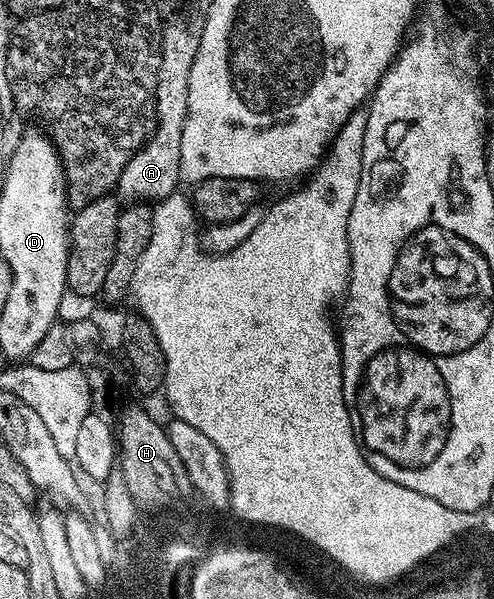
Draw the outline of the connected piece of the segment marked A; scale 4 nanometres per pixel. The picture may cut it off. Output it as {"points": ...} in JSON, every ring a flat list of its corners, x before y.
{"points":[[181,18,175,19,174,22,167,23,162,30,160,27,159,36,160,32,161,50,159,46,157,87,153,89,153,100,155,103,155,125,153,127,153,132,150,134,144,146,140,146,135,152,135,156,131,156,131,160,127,160,123,172,117,177,115,187,116,193,129,204,156,204,173,191,176,191,179,186,177,182,180,183,182,181,181,169,179,168,179,140,181,139,181,132,183,130,183,124,185,123,185,101,187,100,187,88,189,87,189,69,197,55,199,38,196,33,192,34,192,32,189,31,188,24]]}

